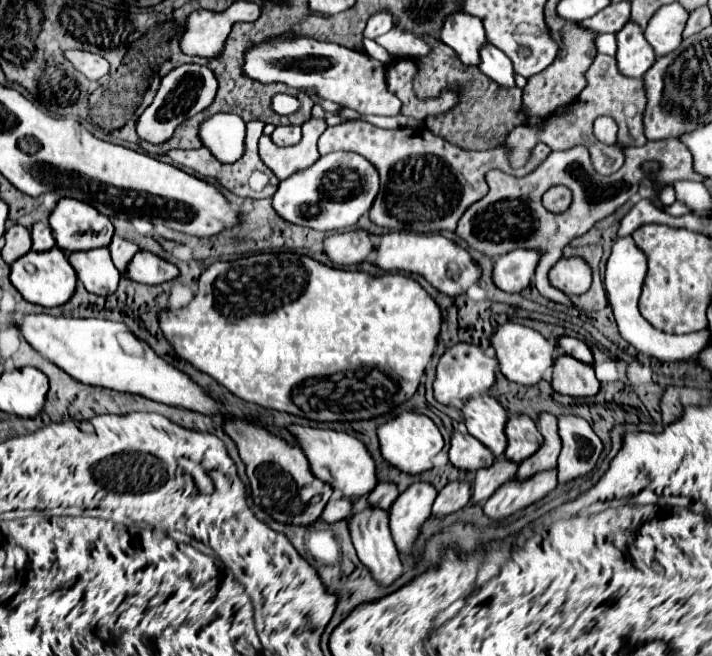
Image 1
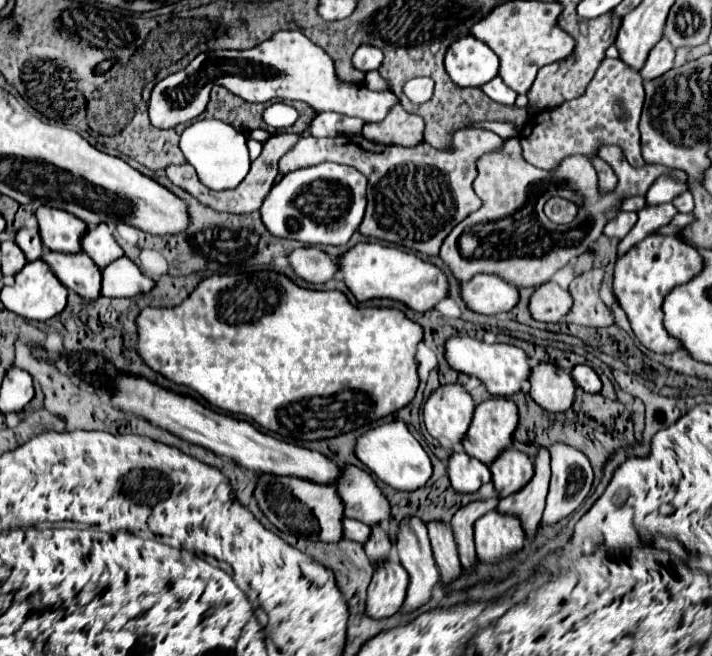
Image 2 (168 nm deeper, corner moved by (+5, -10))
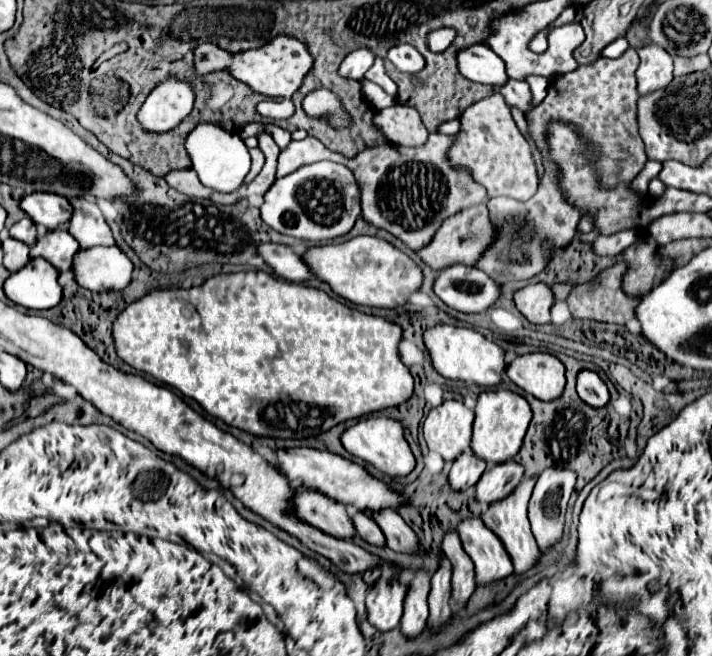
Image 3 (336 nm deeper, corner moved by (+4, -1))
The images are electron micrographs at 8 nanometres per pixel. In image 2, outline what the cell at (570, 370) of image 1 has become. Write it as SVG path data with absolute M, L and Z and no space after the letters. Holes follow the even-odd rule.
M542 362L532 366L530 376L530 396L532 400L548 412L564 412L574 400L574 382L568 374L562 374L554 364Z

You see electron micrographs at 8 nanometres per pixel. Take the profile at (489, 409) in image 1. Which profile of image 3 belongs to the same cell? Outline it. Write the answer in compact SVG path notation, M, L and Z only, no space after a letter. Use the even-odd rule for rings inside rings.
M489 389L479 393L477 397L477 407L475 407L475 423L473 423L473 439L471 439L471 449L477 457L487 461L489 465L503 463L511 457L517 455L521 449L525 431L531 421L531 407L529 403L507 389Z

